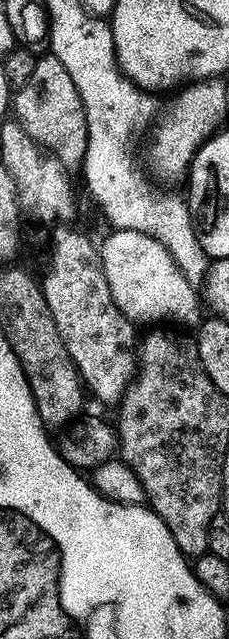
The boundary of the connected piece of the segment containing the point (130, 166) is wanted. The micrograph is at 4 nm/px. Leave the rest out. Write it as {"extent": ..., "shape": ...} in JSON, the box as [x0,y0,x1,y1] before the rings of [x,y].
{"extent":[76,79,212,287],"shape":[[[125,79],[118,81],[84,81],[76,80],[76,91],[80,91],[80,99],[84,103],[84,115],[88,123],[88,147],[80,166],[80,172],[86,176],[86,183],[94,192],[94,199],[102,208],[102,213],[111,221],[113,228],[131,229],[144,232],[158,240],[169,251],[188,283],[198,287],[206,280],[212,258],[205,253],[197,233],[194,230],[191,211],[187,202],[174,193],[165,193],[165,188],[155,187],[151,178],[144,172],[143,166],[134,162],[134,149],[130,144],[138,132],[145,130],[156,116],[156,104],[149,92]]]}

